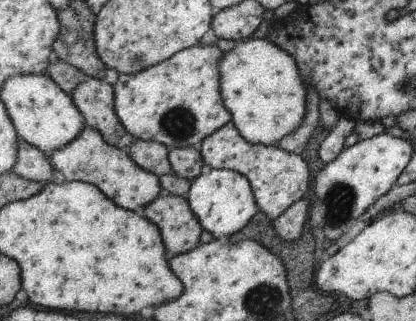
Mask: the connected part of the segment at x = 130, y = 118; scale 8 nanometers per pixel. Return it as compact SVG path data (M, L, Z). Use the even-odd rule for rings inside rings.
M198 43L195 46L191 46L190 48L181 50L176 54L173 54L167 60L163 60L154 66L149 67L148 69L141 70L139 74L121 74L117 78L117 81L112 86L113 88L113 112L115 112L115 116L117 116L117 122L121 124L122 129L125 130L131 138L138 139L139 141L153 141L158 144L163 144L163 146L168 149L171 148L185 148L185 147L199 147L199 144L209 136L224 126L229 120L229 112L225 110L225 106L223 106L223 102L221 102L221 98L219 98L219 90L217 90L217 82L219 82L219 70L217 70L217 66L219 66L219 58L221 58L221 50L217 48L217 46L211 46L211 44L203 44L200 46Z

